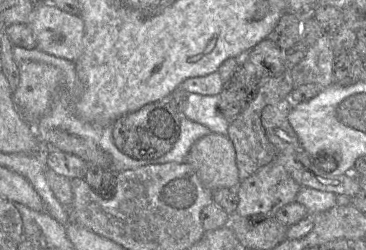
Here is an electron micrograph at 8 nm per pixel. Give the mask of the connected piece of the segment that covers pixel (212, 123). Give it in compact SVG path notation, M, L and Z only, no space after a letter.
M191 93L183 116L206 126L212 133L227 135L230 121L219 111L219 95L201 95Z

